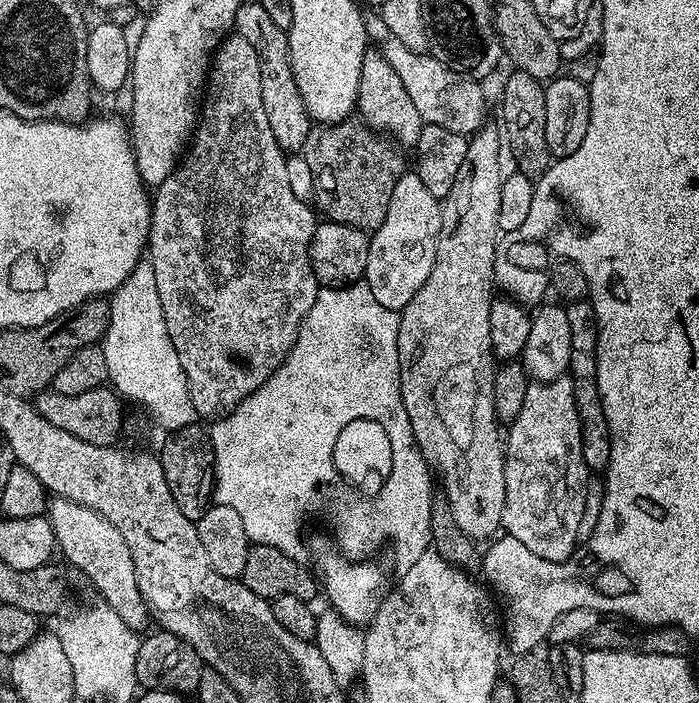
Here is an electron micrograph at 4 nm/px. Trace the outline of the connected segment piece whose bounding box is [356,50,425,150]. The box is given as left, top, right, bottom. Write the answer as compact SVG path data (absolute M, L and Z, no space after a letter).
M369 50L362 58L362 75L358 78L356 112L359 119L363 120L368 127L375 128L377 132L408 150L415 149L418 134L422 134L425 125L410 94L406 94L406 86L402 86L402 78L398 78L394 66L390 66L390 62L379 50Z

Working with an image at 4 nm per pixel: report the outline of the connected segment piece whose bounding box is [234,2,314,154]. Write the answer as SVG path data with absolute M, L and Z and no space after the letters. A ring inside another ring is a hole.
M258 2L241 3L234 28L239 36L246 38L246 42L250 42L250 46L254 46L254 50L258 50L262 106L266 109L266 118L270 118L270 130L274 130L274 138L278 146L286 154L299 153L314 124L302 102L302 94L298 94L298 82L294 82L294 70L290 66L288 57L287 31L274 26L270 14L266 14L266 10L262 10Z

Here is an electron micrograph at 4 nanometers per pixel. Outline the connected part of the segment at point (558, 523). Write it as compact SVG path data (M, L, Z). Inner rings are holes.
M565 374L553 380L529 383L526 396L522 401L522 410L518 410L518 418L514 418L514 422L507 425L506 428L504 473L506 474L506 506L504 507L503 531L509 536L518 538L518 542L522 542L522 546L527 546L530 549L530 554L538 554L538 558L550 562L563 562L570 559L572 553L578 547L578 522L582 522L584 494L588 491L590 483L590 473L582 458L582 430L580 429L580 419L574 402L574 386L572 385L571 375Z

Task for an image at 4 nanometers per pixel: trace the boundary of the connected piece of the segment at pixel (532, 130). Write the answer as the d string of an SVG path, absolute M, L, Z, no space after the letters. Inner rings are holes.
M512 70L504 84L504 93L500 96L500 116L504 119L502 136L506 148L512 151L515 171L523 176L539 178L553 161L550 146L546 146L546 94L544 84L530 74Z

